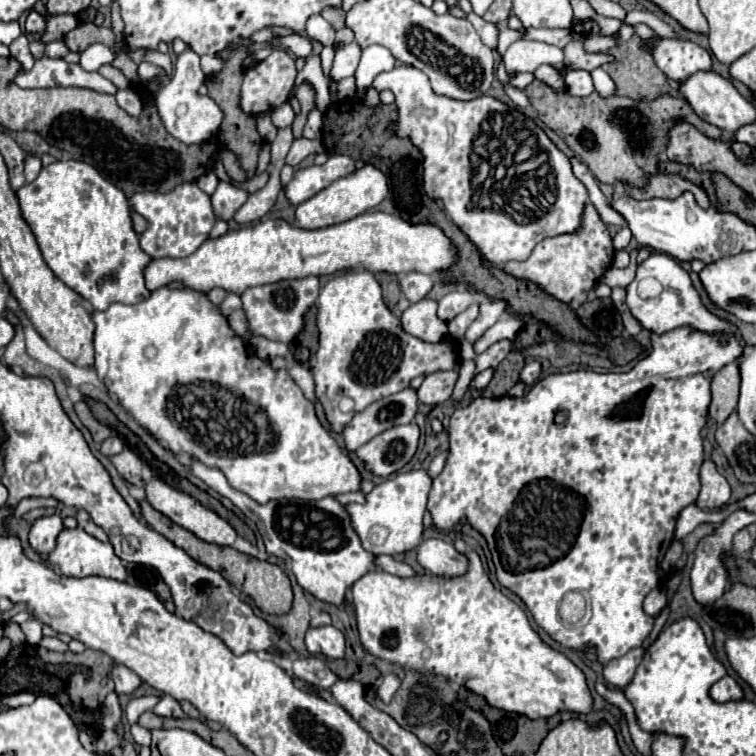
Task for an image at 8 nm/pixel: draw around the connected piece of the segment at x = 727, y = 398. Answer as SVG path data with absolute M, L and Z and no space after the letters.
M737 362L723 366L711 382L711 406L709 406L709 416L717 422L723 424L731 412L737 408L737 398L739 398L739 368Z

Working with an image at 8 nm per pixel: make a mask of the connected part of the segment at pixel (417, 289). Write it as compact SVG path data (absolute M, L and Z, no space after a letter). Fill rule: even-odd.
M407 272L399 276L399 284L401 284L401 292L409 302L419 302L433 288L433 278L421 272Z

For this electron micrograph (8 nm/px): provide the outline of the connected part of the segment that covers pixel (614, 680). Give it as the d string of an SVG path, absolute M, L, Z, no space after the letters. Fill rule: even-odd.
M633 648L633 650L629 650L625 656L615 658L613 662L609 662L609 664L605 666L605 670L603 670L605 680L617 689L622 690L625 688L625 686L631 682L637 664L639 664L641 658L643 658L643 652L645 652L643 648Z

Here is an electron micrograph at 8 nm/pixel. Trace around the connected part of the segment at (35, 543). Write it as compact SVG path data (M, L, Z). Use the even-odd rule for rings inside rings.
M57 514L37 518L29 532L31 548L35 548L35 552L39 552L41 556L51 554L57 546L57 536L61 534L61 530L63 530L63 520Z

